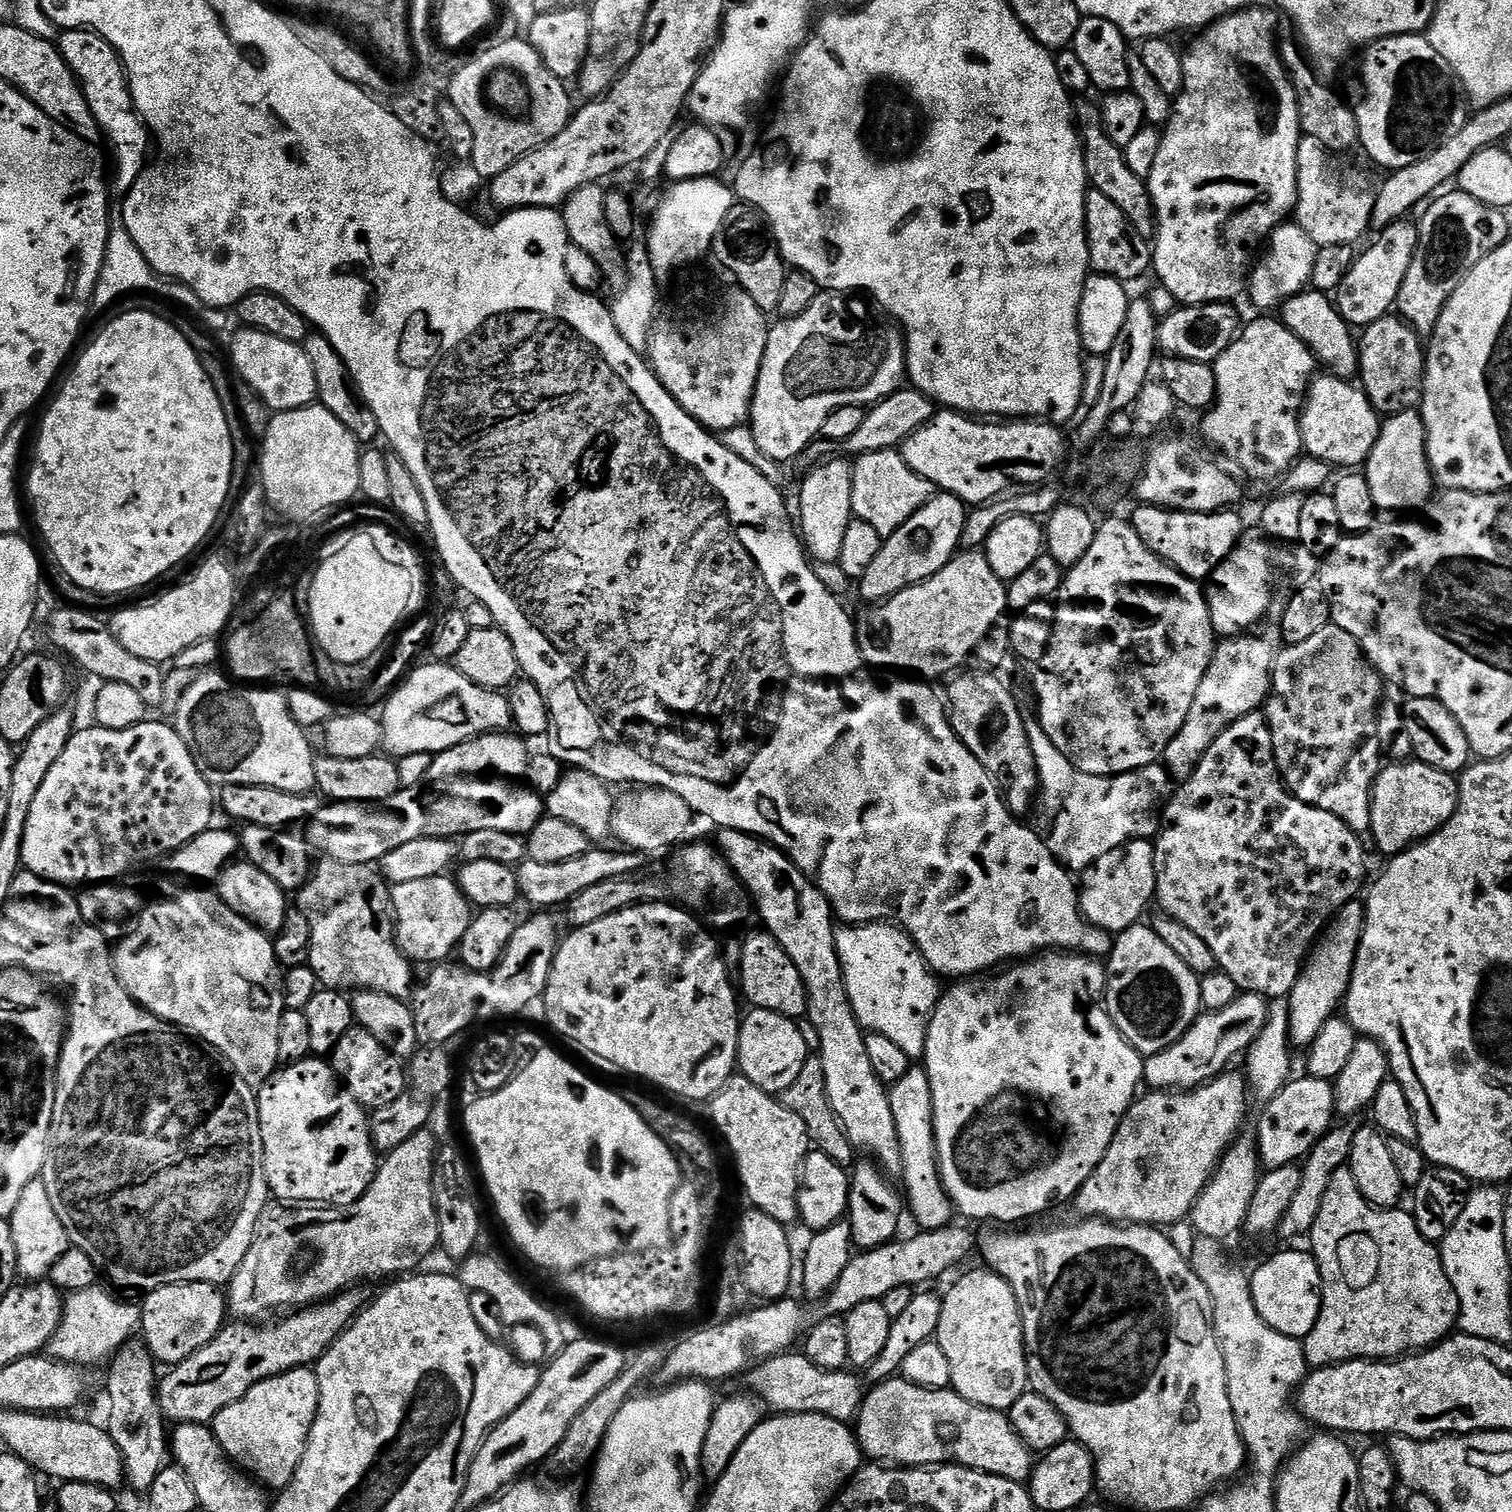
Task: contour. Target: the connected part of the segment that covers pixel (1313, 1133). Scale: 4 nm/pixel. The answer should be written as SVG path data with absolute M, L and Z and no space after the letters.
M1307 1074L1301 1076L1301 1080L1289 1079L1283 1090L1273 1100L1267 1101L1265 1108L1268 1109L1260 1118L1260 1129L1254 1133L1260 1163L1265 1169L1281 1168L1303 1161L1313 1146L1333 1127L1332 1119L1337 1119L1333 1081L1319 1080Z

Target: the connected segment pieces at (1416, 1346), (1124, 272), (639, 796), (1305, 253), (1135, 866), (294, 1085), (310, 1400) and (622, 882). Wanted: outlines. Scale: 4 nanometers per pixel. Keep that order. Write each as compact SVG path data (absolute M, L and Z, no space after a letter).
M1345 1166L1334 1170L1334 1178L1330 1178L1330 1186L1326 1186L1326 1198L1322 1198L1322 1210L1318 1210L1318 1218L1314 1222L1310 1233L1310 1251L1315 1256L1320 1267L1320 1282L1322 1291L1320 1294L1320 1313L1314 1330L1304 1337L1304 1363L1309 1369L1329 1368L1332 1364L1344 1364L1347 1360L1391 1360L1403 1357L1413 1350L1423 1350L1432 1347L1433 1344L1447 1340L1453 1335L1460 1318L1460 1307L1458 1306L1458 1294L1454 1294L1454 1286L1450 1286L1450 1278L1446 1278L1446 1270L1442 1266L1440 1249L1435 1243L1426 1238L1418 1230L1416 1220L1411 1211L1404 1210L1381 1210L1373 1208L1371 1204L1364 1201L1364 1195L1358 1190L1354 1182L1354 1174L1351 1168Z
M1089 191L1086 198L1086 234L1088 235L1088 263L1093 273L1112 276L1115 280L1129 282L1136 280L1144 271L1152 268L1153 245L1118 210L1115 202L1110 202L1106 194Z
M632 786L619 791L612 803L611 835L617 837L623 847L642 854L658 852L680 841L679 834L694 820L694 813L684 799L673 791L651 786Z
M1285 222L1274 229L1272 235L1268 237L1267 248L1268 253L1265 256L1263 253L1255 261L1246 292L1249 297L1252 295L1252 300L1258 307L1274 310L1289 297L1296 296L1309 287L1318 247L1296 222Z
M1137 838L1118 846L1118 850L1110 850L1110 854L1102 854L1098 862L1094 862L1084 873L1078 884L1080 893L1080 913L1085 921L1109 934L1125 932L1132 924L1141 923L1148 903L1153 903L1156 895L1156 845L1151 839Z
M309 1058L300 1060L297 1064L290 1064L273 1072L267 1082L259 1085L256 1105L260 1115L260 1133L262 1134L262 1150L264 1151L264 1177L268 1183L269 1193L277 1201L299 1202L304 1206L348 1208L351 1204L358 1202L362 1198L362 1194L370 1186L372 1179L376 1177L378 1167L378 1153L370 1138L368 1126L369 1113L345 1090L343 1084L336 1079L336 1073L332 1071L331 1063L327 1059Z
M311 1367L295 1368L258 1382L238 1402L223 1408L216 1415L214 1431L222 1450L237 1468L269 1489L283 1490L294 1478L298 1462L302 1462L317 1414L315 1371Z
M711 843L708 844L677 847L672 852L677 851L673 854L668 869L661 876L633 874L622 878L610 878L606 882L598 882L598 886L582 890L582 894L578 894L566 905L569 925L572 928L590 926L590 922L598 922L598 918L606 918L618 910L631 908L634 904L675 902L677 905L697 910L696 908L706 907L711 900L712 908L716 911L712 920L718 927L732 928L735 924L742 923L748 916L748 908L750 912L750 897L747 892L741 890L742 885L732 872L731 866L724 861L723 856Z

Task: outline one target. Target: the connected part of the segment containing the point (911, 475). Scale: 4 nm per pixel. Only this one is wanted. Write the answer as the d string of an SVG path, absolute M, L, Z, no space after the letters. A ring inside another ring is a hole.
M899 451L862 453L852 464L852 514L855 519L870 522L878 534L888 537L901 528L926 502L937 495L938 489L926 478L922 478L904 461Z

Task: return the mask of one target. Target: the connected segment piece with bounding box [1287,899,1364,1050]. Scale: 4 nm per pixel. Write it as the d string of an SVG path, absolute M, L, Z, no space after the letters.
M1354 899L1342 910L1338 910L1332 918L1332 923L1320 933L1313 943L1308 959L1305 960L1298 982L1292 988L1288 1001L1288 1035L1291 1043L1307 1049L1322 1030L1328 1020L1337 1015L1338 1009L1344 1003L1344 995L1352 981L1354 962L1358 954L1358 946L1364 933L1364 904Z

